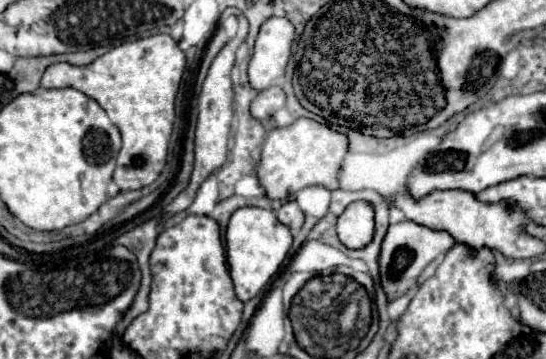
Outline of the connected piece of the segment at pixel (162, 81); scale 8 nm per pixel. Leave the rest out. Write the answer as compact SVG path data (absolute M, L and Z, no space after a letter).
M155 34L145 40L135 40L135 42L125 42L121 46L115 46L107 54L99 56L95 62L83 68L77 68L71 64L53 64L45 70L41 78L41 86L47 90L75 88L87 94L89 98L93 98L107 112L107 116L119 128L121 138L123 138L123 146L117 156L117 168L113 172L113 182L121 190L139 190L143 186L149 186L165 166L167 142L171 138L175 119L175 96L179 90L183 70L185 70L185 54L175 44L175 40L167 34Z

